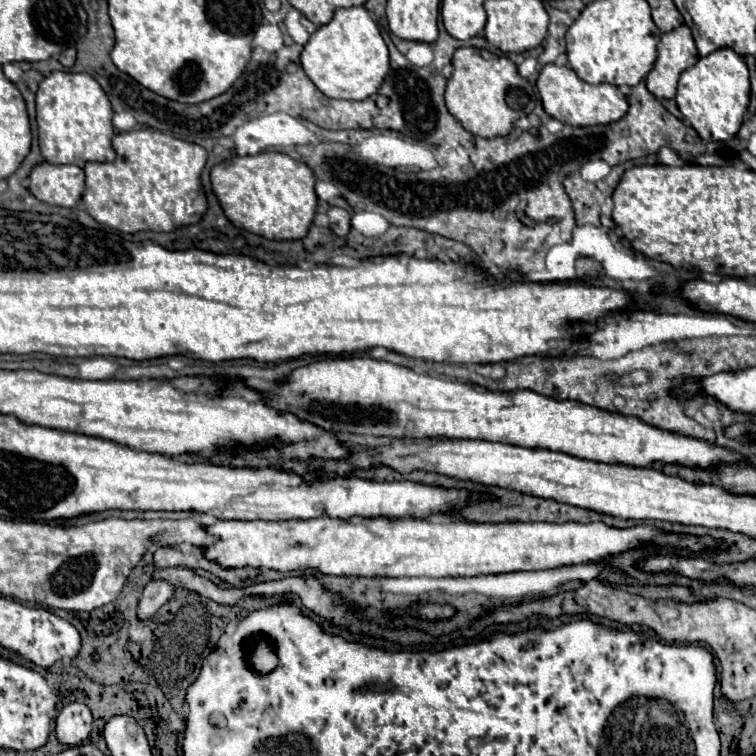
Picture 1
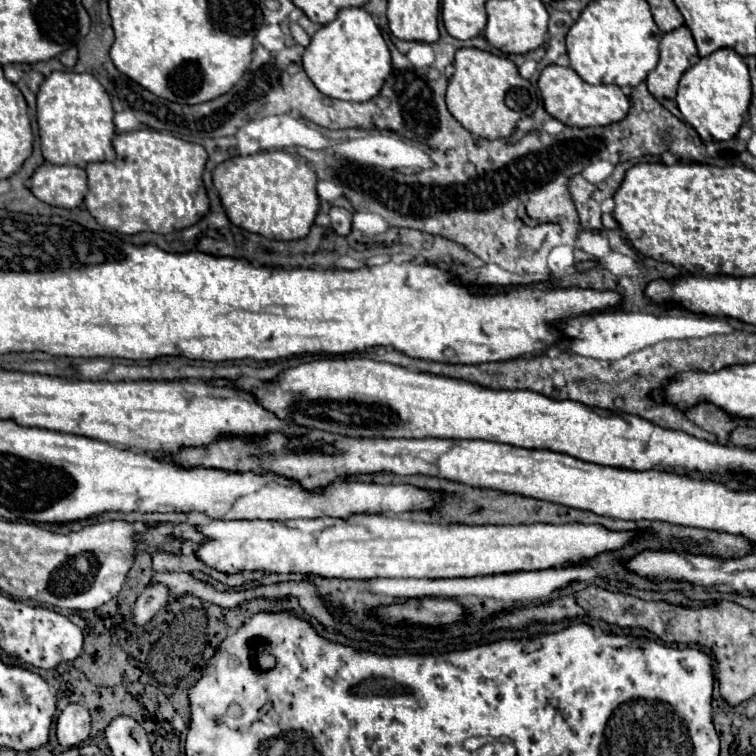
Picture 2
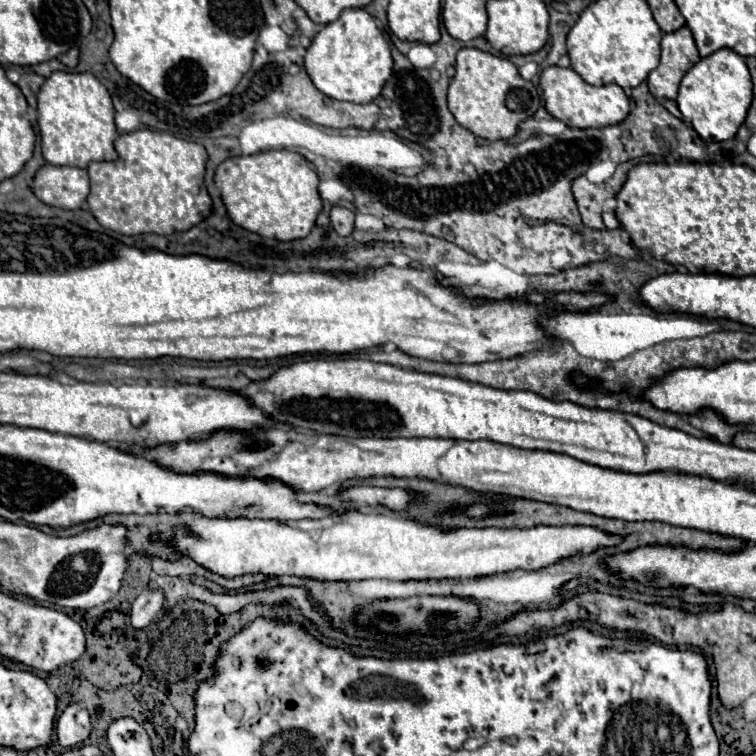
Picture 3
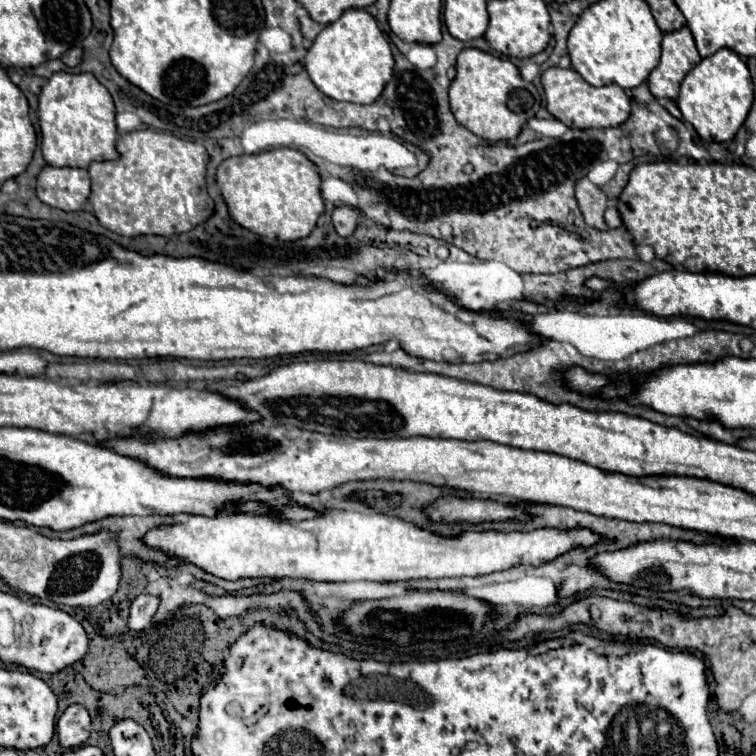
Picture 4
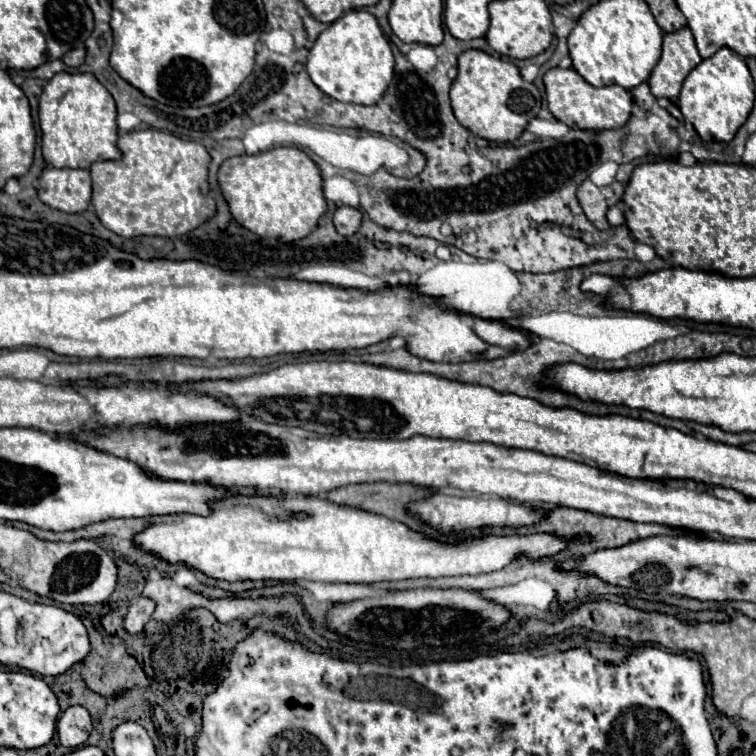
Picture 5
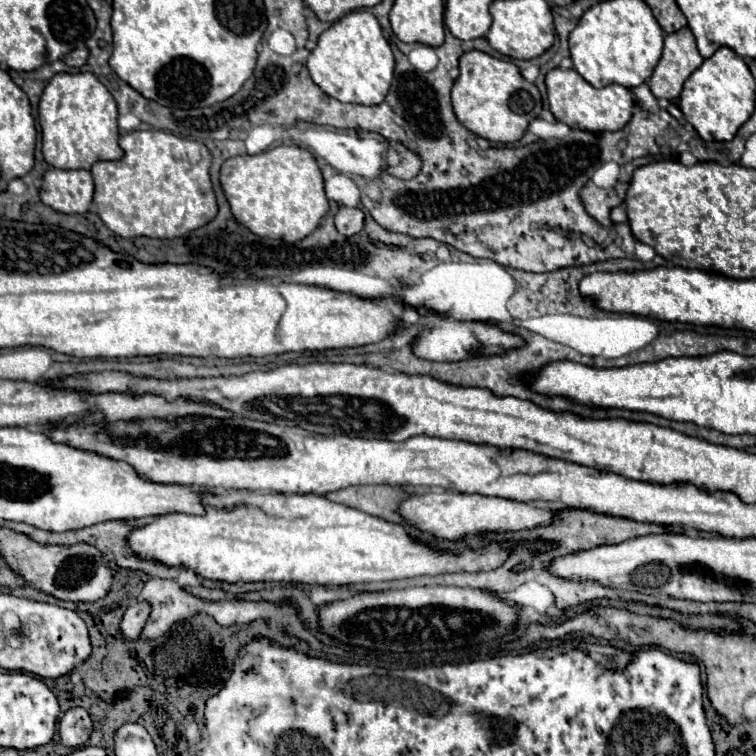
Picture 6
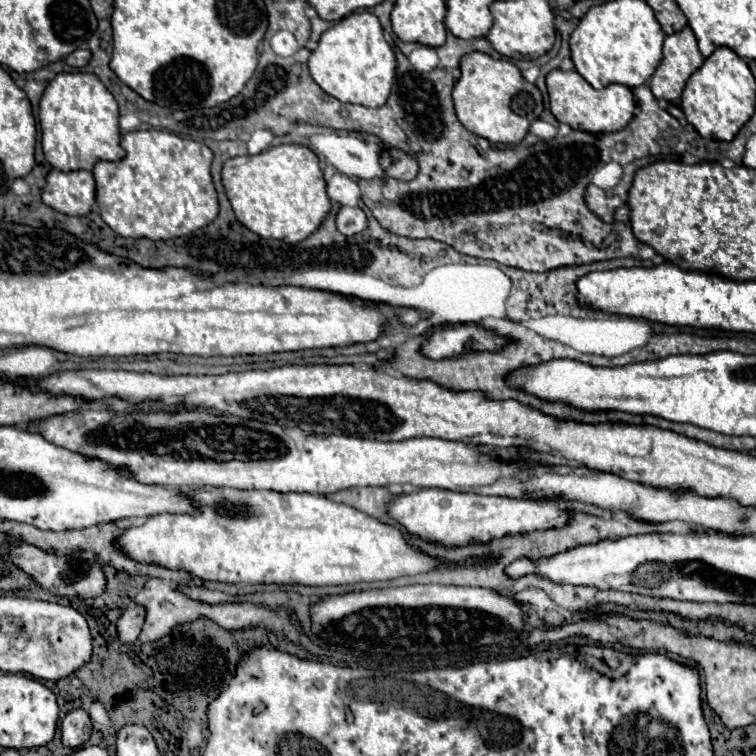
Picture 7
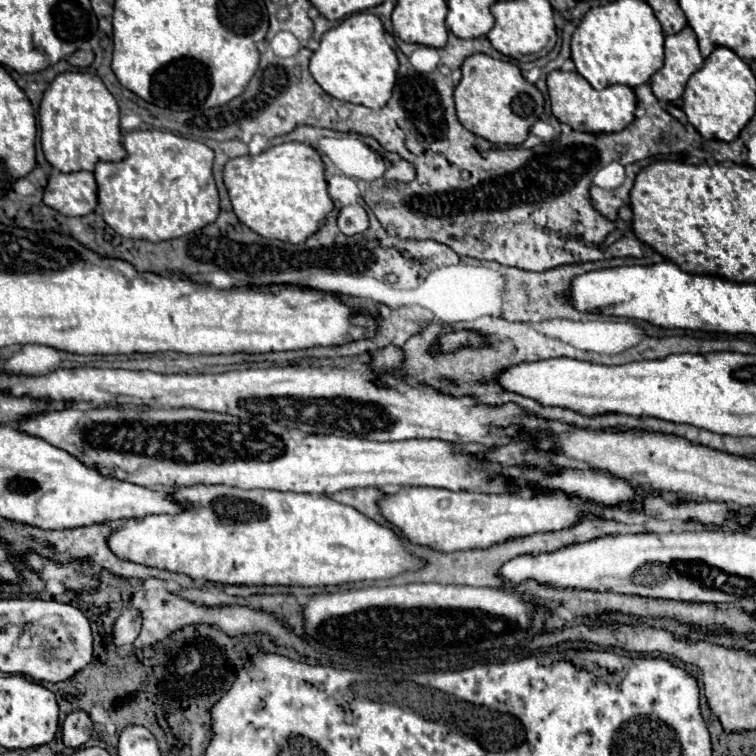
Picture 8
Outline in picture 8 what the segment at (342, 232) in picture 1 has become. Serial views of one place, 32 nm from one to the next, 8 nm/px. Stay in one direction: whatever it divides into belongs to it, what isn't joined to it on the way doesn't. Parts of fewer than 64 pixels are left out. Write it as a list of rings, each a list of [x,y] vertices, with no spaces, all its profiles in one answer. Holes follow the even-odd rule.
[[[350,204],[340,210],[338,216],[338,228],[346,236],[354,236],[358,232],[364,232],[368,228],[368,214],[360,204]]]

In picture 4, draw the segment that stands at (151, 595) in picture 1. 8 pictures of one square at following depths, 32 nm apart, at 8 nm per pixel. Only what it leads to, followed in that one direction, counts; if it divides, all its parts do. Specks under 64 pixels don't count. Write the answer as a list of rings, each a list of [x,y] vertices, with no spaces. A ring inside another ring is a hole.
[[[140,594],[132,600],[130,604],[130,616],[128,616],[128,628],[134,632],[142,632],[148,628],[152,616],[156,614],[158,608],[156,596],[148,596],[148,594]]]

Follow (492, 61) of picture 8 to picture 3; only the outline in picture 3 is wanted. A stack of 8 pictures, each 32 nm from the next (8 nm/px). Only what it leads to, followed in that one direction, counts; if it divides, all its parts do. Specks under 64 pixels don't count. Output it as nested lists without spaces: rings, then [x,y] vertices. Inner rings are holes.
[[[462,48],[456,56],[456,76],[450,80],[448,90],[448,108],[454,114],[454,118],[468,128],[472,134],[486,138],[486,140],[510,140],[518,132],[518,124],[540,108],[540,96],[532,82],[524,80],[518,74],[518,68],[508,58],[498,58],[494,54],[482,52],[478,48]]]

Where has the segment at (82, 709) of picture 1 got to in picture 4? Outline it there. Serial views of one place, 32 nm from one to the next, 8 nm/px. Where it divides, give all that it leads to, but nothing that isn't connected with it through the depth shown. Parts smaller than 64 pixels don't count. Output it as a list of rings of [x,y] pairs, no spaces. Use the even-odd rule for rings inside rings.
[[[80,704],[68,706],[62,716],[58,718],[56,732],[60,738],[60,744],[64,748],[76,748],[84,744],[92,732],[92,722],[88,716],[88,710]]]

